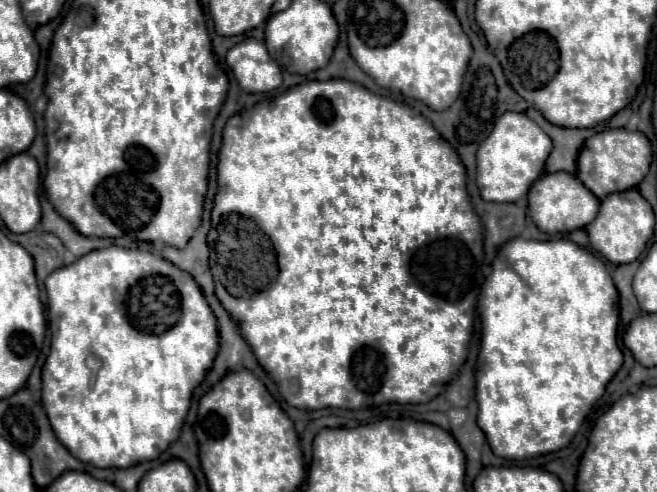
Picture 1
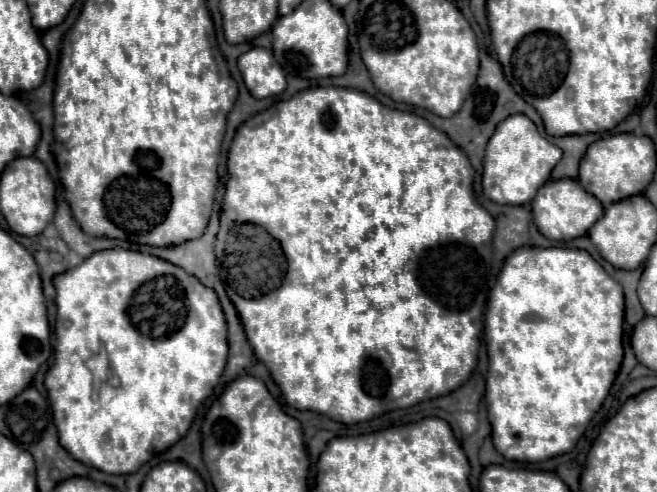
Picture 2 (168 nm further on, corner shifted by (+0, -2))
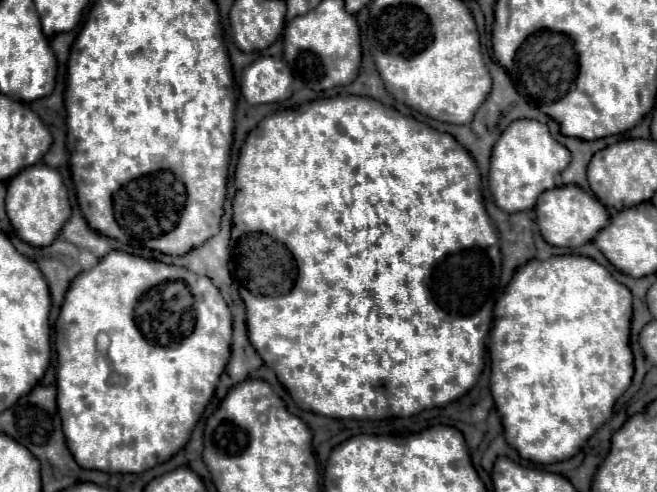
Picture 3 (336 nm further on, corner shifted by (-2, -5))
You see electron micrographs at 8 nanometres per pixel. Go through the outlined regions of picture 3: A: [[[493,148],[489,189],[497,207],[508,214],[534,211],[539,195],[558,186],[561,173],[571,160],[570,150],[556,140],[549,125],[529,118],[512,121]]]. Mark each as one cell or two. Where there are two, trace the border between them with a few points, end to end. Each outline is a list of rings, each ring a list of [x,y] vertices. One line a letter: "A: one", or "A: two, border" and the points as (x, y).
A: one

